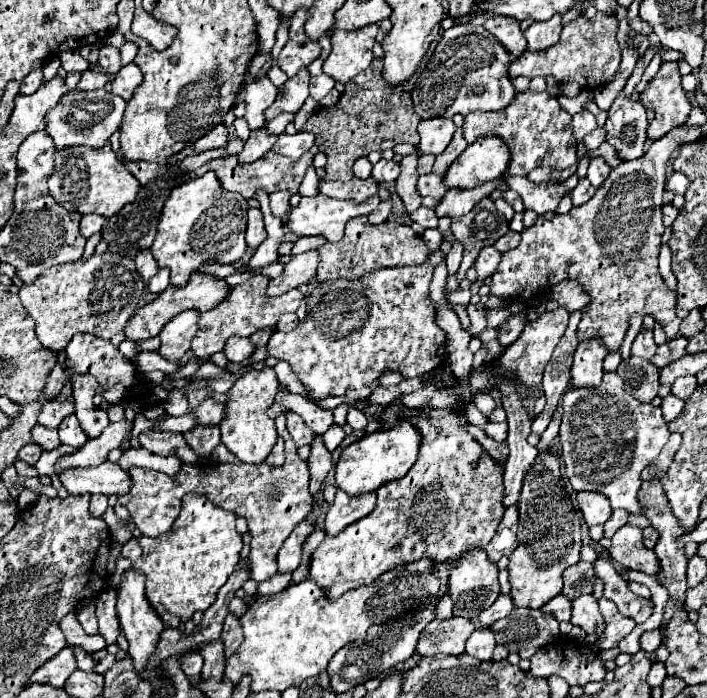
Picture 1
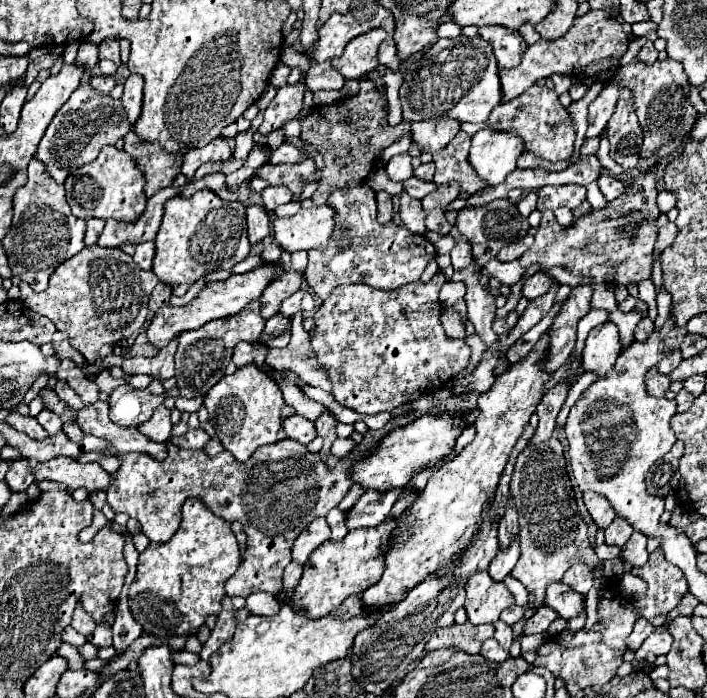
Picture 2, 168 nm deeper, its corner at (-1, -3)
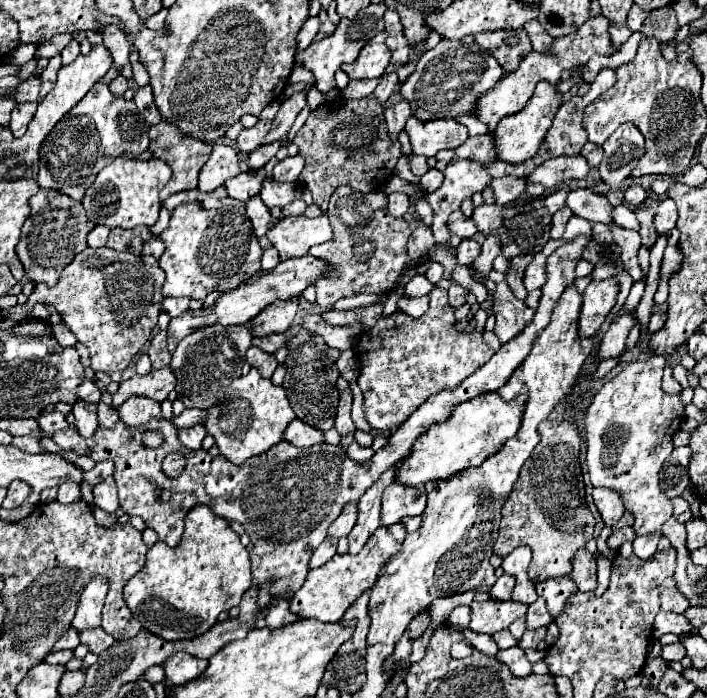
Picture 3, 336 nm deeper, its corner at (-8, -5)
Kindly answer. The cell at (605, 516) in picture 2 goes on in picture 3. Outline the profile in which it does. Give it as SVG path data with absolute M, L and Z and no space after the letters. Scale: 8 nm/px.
M594 489L594 505L598 507L602 521L610 527L616 525L620 521L620 517L624 515L622 499L612 489Z

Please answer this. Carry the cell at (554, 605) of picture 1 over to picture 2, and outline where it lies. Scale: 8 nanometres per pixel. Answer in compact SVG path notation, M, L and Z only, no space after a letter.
M539 607L525 623L525 629L523 629L523 635L535 635L535 633L545 633L549 623L555 621L557 615L553 615L553 611L549 611L549 607Z

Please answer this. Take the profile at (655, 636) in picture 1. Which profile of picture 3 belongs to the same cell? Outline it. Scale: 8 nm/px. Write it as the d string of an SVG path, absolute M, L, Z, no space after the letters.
M680 641L662 647L662 659L664 661L680 661L684 655L686 655L686 649L684 649L684 645Z

